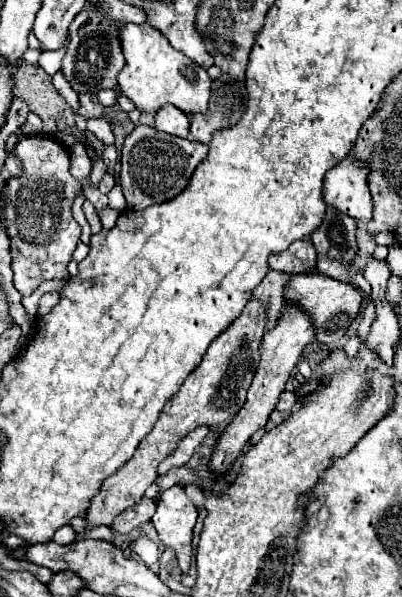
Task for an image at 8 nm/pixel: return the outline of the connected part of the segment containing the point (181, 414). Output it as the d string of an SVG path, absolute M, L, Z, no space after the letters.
M250 299L248 305L242 309L240 317L236 317L234 323L210 343L200 365L186 377L180 389L168 399L158 421L154 423L152 431L140 441L132 459L126 461L114 475L110 475L102 483L100 493L92 499L90 509L86 513L86 521L90 525L110 525L120 511L138 503L146 487L154 483L158 475L156 473L158 465L176 449L178 441L186 433L194 431L198 425L212 427L228 423L238 413L238 409L246 401L246 391L254 377L254 369L258 367L258 357L260 357L258 347L262 335L266 333L266 325L268 325L266 305L260 303L258 299Z

